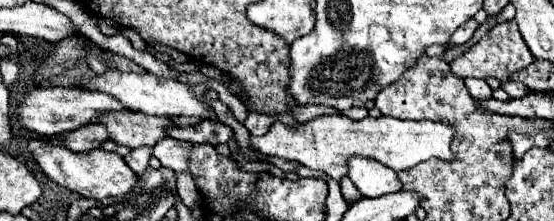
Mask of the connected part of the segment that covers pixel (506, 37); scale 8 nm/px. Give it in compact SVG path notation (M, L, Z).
M509 20L509 22L501 22L495 24L477 44L473 44L465 54L461 54L457 60L451 62L451 72L455 72L459 78L495 78L501 84L509 82L511 74L523 70L525 66L529 66L535 58L531 58L531 52L527 50L527 44L523 42L519 30L517 30L517 22Z

